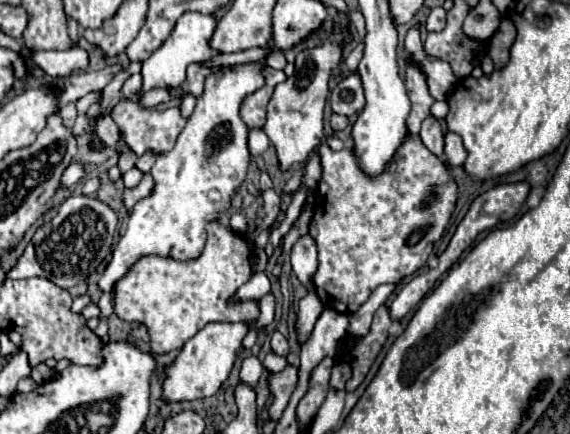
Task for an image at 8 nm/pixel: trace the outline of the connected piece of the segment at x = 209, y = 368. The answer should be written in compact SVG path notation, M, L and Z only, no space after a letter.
M209 323L207 327L203 327L181 347L179 355L165 369L161 399L169 403L181 403L213 397L229 379L235 359L243 351L243 337L247 335L247 331L247 323Z

